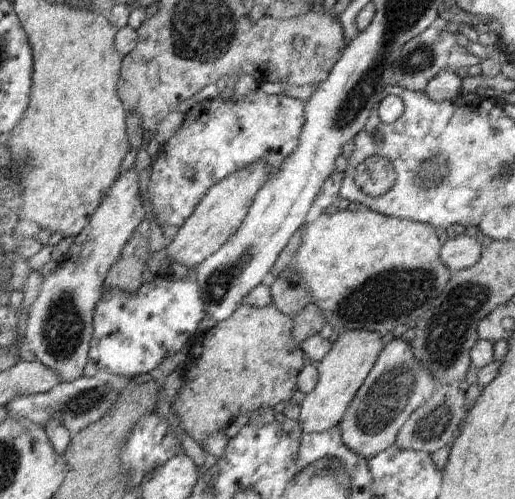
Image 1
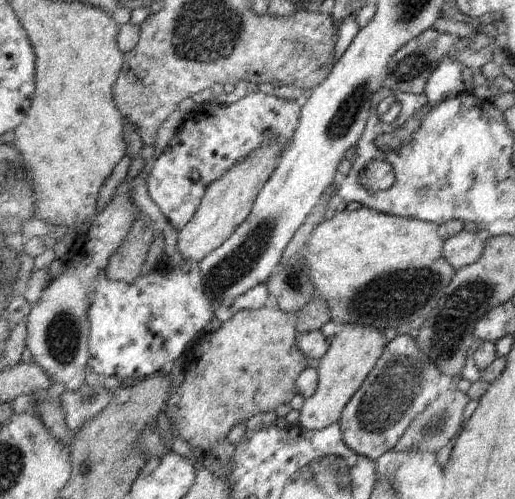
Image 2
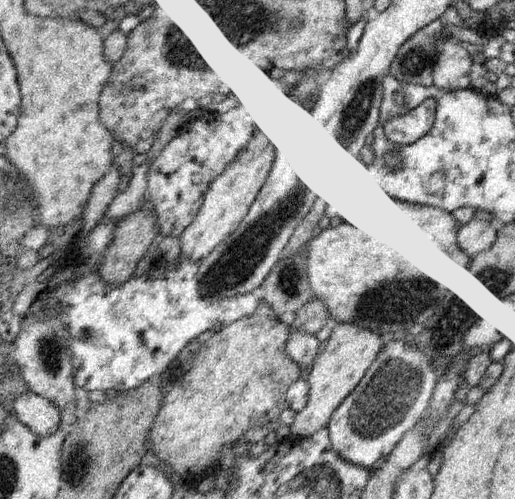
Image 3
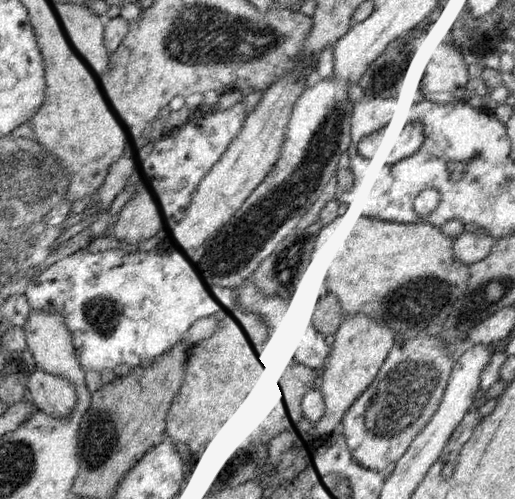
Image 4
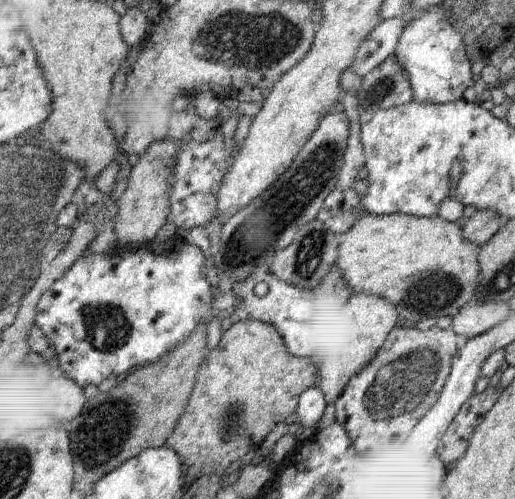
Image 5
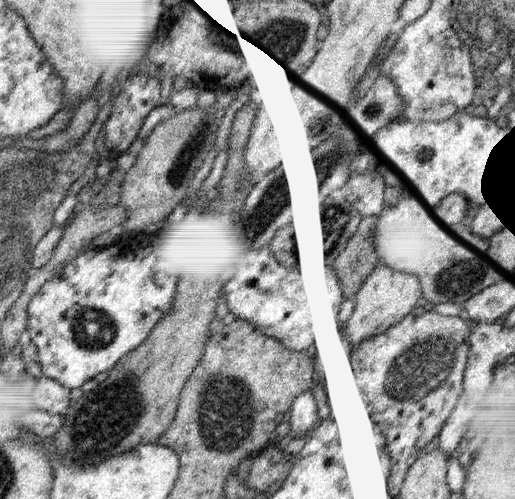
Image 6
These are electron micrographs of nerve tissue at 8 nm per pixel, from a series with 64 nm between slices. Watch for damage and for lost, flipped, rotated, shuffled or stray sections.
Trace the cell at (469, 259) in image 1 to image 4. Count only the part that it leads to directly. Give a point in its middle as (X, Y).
(471, 249)

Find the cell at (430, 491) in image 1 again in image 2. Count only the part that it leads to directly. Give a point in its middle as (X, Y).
(419, 482)

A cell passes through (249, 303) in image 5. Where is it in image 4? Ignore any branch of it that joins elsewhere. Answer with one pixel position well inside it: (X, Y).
(310, 349)

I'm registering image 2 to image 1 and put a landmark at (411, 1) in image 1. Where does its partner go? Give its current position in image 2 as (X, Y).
(411, 1)

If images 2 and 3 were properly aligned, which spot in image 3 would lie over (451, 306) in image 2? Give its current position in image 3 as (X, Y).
(443, 313)

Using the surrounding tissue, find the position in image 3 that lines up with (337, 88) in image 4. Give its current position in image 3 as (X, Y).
(364, 73)

